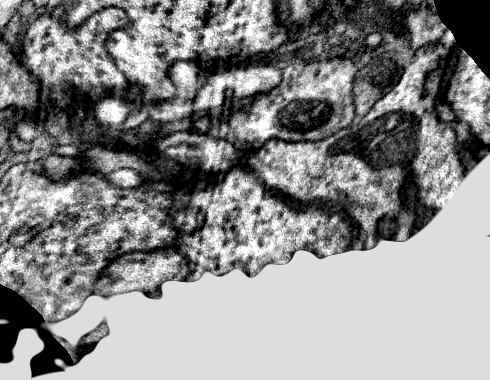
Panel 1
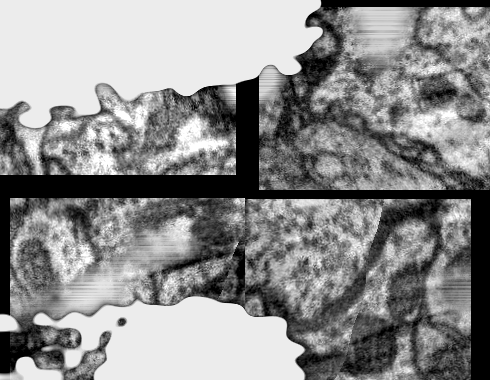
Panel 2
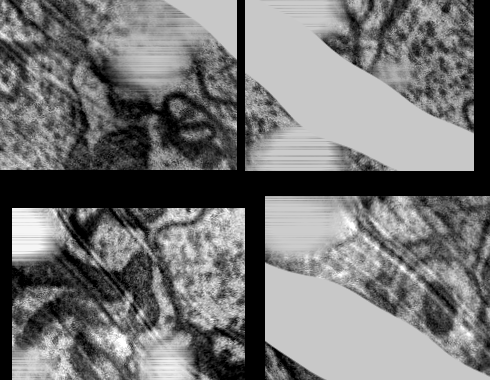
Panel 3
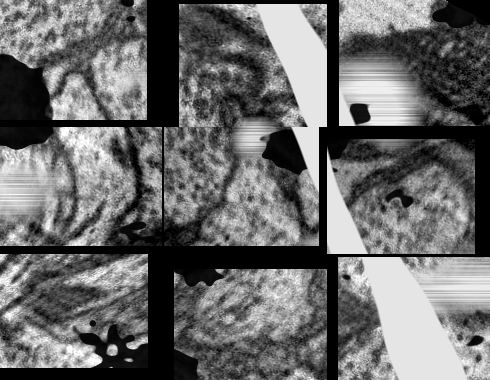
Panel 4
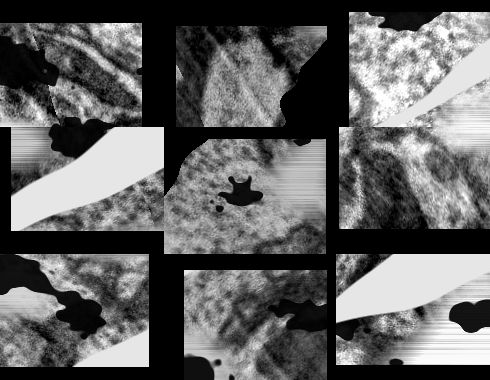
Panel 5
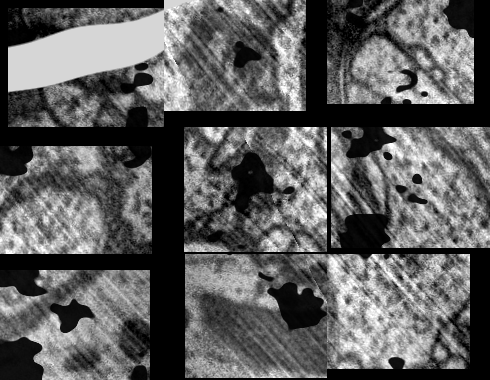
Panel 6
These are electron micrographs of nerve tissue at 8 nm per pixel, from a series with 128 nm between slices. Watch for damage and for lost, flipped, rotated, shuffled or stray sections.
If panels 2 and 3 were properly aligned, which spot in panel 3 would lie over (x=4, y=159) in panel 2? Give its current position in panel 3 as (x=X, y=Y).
(x=103, y=36)

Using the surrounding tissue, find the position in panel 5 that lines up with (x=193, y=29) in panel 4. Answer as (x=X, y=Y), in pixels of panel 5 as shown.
(x=383, y=175)

